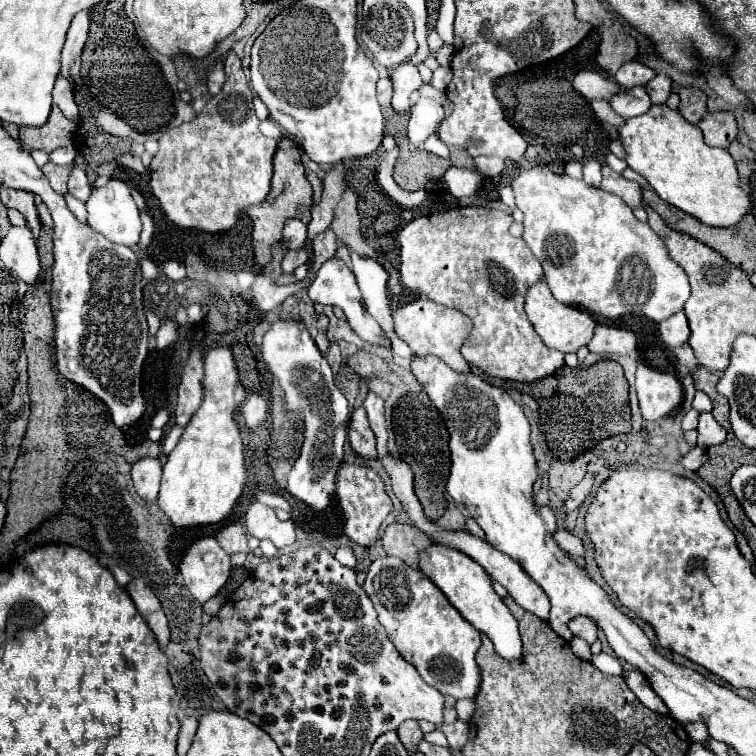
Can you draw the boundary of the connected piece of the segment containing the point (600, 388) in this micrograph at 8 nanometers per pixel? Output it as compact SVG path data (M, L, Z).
M601 359L591 367L577 369L563 365L545 379L519 383L519 391L529 393L539 403L543 439L557 459L571 461L581 451L591 449L599 439L631 431L631 411L627 405L629 385L621 365L611 359Z

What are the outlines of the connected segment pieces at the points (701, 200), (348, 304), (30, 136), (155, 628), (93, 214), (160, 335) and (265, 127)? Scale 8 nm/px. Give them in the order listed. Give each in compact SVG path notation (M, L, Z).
M651 105L647 113L627 119L619 127L619 137L627 153L627 165L643 175L665 203L711 227L733 227L751 211L751 197L739 189L733 157L727 149L705 145L699 127L687 123L679 111L667 105Z
M337 257L329 259L323 263L323 267L317 271L317 277L315 281L309 285L307 289L309 297L315 301L315 303L321 303L321 305L337 305L341 307L343 315L347 317L351 329L367 343L375 343L375 345L383 345L383 347L391 347L389 339L383 335L381 327L375 323L375 319L371 319L371 315L367 315L365 307L363 307L363 299L361 299L361 291L357 287L357 281L355 281L355 275L351 273L351 269L339 261Z
M53 107L49 121L41 127L21 127L19 139L27 147L43 149L45 153L55 151L57 147L69 145L75 135L75 123L67 119L59 107Z
M133 579L127 587L127 593L131 595L133 603L137 605L137 611L149 623L151 631L155 633L155 637L159 641L159 647L165 649L167 643L169 643L169 637L171 637L171 631L169 631L169 621L167 621L155 593L145 585L143 579Z
M111 179L99 189L93 189L89 201L87 201L87 211L89 211L89 223L95 227L95 231L103 233L107 239L113 243L127 245L131 249L137 249L139 235L141 235L141 219L139 219L139 209L131 197L131 187L119 179Z
M163 323L161 329L157 331L157 337L155 337L155 347L157 349L169 349L173 347L173 343L177 341L177 327L173 323Z
M269 119L267 121L261 121L259 123L259 129L267 137L273 137L273 139L281 139L283 137L283 129L275 121L269 121Z

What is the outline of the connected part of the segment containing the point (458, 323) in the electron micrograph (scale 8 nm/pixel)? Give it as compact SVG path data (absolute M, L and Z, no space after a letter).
M415 299L407 305L401 305L397 311L393 311L393 319L395 319L397 335L411 347L413 353L423 353L423 355L433 353L439 359L443 359L451 369L459 373L469 371L469 363L459 353L463 339L471 331L471 321L467 319L467 315L445 305L437 305L429 299Z

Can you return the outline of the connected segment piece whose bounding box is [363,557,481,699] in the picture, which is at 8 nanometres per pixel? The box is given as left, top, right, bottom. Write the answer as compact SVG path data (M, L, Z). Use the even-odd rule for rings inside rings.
M381 557L373 561L363 587L373 601L391 643L405 661L415 665L425 683L443 695L473 699L481 681L481 673L475 663L475 653L481 647L481 635L461 617L443 591L419 569L411 569L397 557Z

